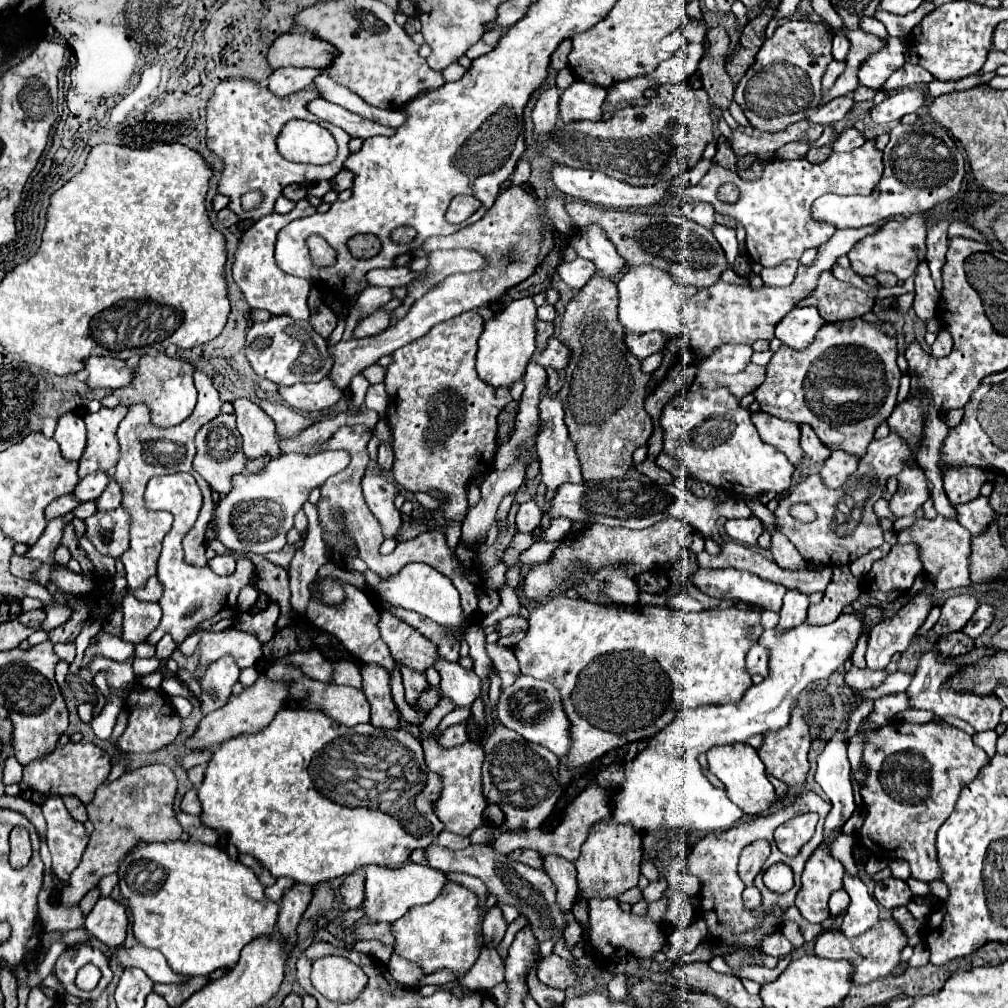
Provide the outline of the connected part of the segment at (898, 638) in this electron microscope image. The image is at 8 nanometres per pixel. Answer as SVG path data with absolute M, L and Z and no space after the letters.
M934 584L918 594L912 602L908 602L894 618L876 624L870 630L868 650L866 650L866 668L868 670L884 670L890 664L892 654L902 652L912 642L916 630L926 620L932 604L928 594L934 590Z

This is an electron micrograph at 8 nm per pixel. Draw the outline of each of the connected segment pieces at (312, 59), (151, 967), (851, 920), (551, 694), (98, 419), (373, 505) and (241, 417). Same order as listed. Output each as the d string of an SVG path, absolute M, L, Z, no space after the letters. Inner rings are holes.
M290 32L282 34L268 52L268 62L272 68L284 68L284 66L298 66L298 68L320 68L326 70L338 50L316 36L310 36L308 32Z
M134 946L130 950L126 948L118 948L118 950L112 950L112 958L116 958L122 966L136 966L140 970L146 972L146 976L152 980L152 982L160 982L160 984L184 984L190 980L190 976L184 976L184 974L176 974L162 952L158 950L152 950L152 948L146 948L146 946Z
M844 876L844 890L850 894L850 906L844 914L840 932L846 938L854 938L862 932L866 932L868 928L872 928L874 924L878 924L878 904L874 902L874 898L868 894L864 882L860 878L852 878L852 876Z
M532 676L516 678L516 682L500 694L498 718L502 720L502 724L506 728L518 732L528 742L536 742L536 744L548 748L558 758L564 758L568 754L568 750L570 750L570 744L572 744L570 720L568 720L568 716L564 712L560 692L550 682L536 680Z
M126 406L100 408L96 414L84 418L88 428L86 450L80 458L80 478L92 472L114 472L114 466L120 456L120 446L116 440L116 428L128 414Z
M366 470L366 476L362 478L362 490L370 512L376 516L376 520L382 526L384 538L398 540L396 536L404 524L400 510L396 510L394 506L398 488L390 484L384 478L384 474L380 474L378 470Z
M246 398L234 400L236 424L242 436L242 448L246 458L262 458L280 456L278 434L272 418L262 412L262 408Z

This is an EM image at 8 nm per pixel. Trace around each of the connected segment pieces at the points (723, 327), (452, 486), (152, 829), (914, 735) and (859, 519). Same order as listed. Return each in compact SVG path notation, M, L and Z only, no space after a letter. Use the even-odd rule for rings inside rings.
M884 222L864 226L864 228L844 228L836 230L836 234L818 248L818 256L810 266L798 266L796 278L792 286L786 288L774 288L774 286L762 286L762 288L752 288L750 284L728 284L718 280L712 286L700 288L694 296L686 298L684 306L684 326L686 326L686 336L688 336L688 346L702 358L712 356L722 344L754 344L756 340L772 340L774 338L774 328L776 324L810 292L816 288L818 278L822 272L830 270L832 264L848 254L852 246L874 234Z
M476 310L464 312L452 320L436 324L428 334L404 348L398 348L392 356L394 362L388 366L386 374L386 392L388 392L388 426L394 436L394 480L410 490L410 492L428 492L432 488L446 494L446 502L434 518L440 526L446 526L446 520L464 520L468 502L466 490L470 482L480 474L488 474L492 470L492 460L496 452L496 418L502 408L512 402L508 388L488 388L488 384L480 382L476 376L476 350L478 336L484 330L484 320Z
M164 764L140 766L122 774L110 784L98 786L92 802L86 804L88 820L94 824L94 832L90 834L90 842L82 856L82 862L70 876L68 888L62 890L62 904L78 904L84 898L84 894L92 890L106 874L116 872L120 860L124 860L140 842L150 844L178 840L182 834L182 826L176 820L174 798L176 776L172 768Z
M892 722L868 734L868 746L864 748L864 760L868 760L868 780L860 796L864 800L864 824L858 832L866 848L878 858L904 858L910 864L912 878L922 882L940 880L942 870L936 858L936 832L950 816L964 784L976 778L976 772L988 764L988 756L972 742L964 730L958 730L946 722L908 724Z
M890 432L882 440L872 440L866 456L860 460L858 470L846 480L842 488L832 490L822 482L820 474L812 474L804 482L800 482L786 498L782 498L774 512L778 530L788 536L788 540L800 550L806 562L812 562L818 566L838 566L838 564L854 562L856 558L864 556L866 552L870 552L872 548L878 548L884 542L880 518L874 512L874 504L882 498L886 480L890 476L898 476L908 458L910 458L910 448L896 432ZM796 502L810 504L816 510L818 518L810 524L796 522L788 514L790 506Z

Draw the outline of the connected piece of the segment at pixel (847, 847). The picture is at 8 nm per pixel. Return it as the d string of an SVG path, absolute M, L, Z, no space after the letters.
M841 833L829 846L829 852L843 864L845 871L852 876L858 876L858 868L852 856L852 849L857 841L857 835Z

